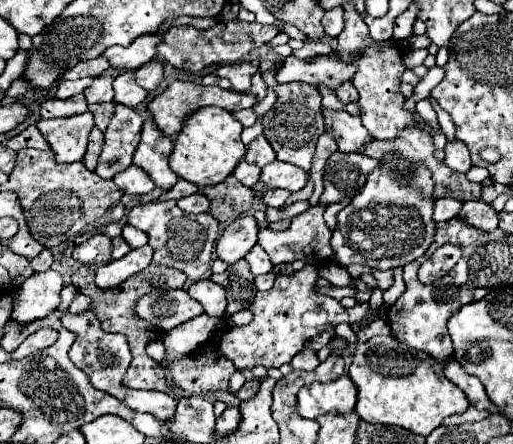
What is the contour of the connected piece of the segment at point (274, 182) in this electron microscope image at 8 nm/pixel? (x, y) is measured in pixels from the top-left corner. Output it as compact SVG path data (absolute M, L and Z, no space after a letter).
M275 160L261 170L261 180L267 184L267 188L285 188L297 192L305 186L307 174L305 170L297 170L297 166Z

